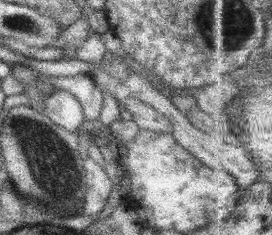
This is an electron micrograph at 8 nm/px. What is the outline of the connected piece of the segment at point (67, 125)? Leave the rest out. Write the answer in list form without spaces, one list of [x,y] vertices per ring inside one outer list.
[[[55,90],[45,97],[41,113],[53,124],[72,133],[79,131],[80,125],[85,121],[79,101],[65,90]]]

